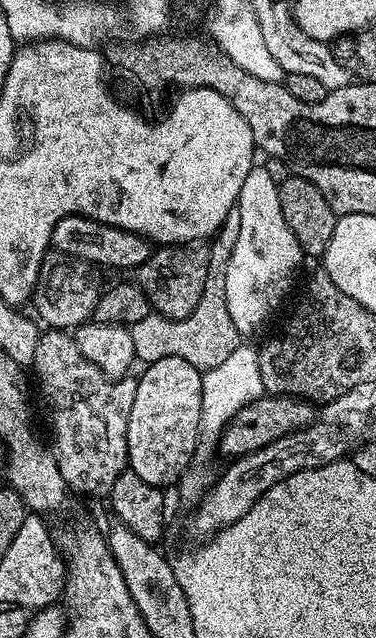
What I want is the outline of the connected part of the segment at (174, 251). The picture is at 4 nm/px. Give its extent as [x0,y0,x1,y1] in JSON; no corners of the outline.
[131,242,209,320]

